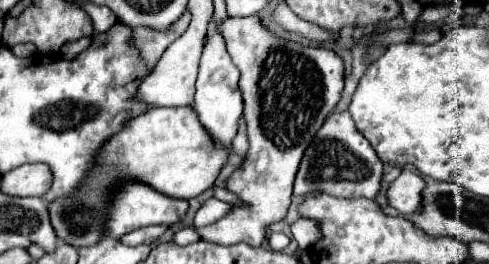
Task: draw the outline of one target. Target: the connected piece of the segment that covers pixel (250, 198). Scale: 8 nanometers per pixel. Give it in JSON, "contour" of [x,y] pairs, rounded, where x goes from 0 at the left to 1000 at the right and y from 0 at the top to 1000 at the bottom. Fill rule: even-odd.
{"contour":[[[524,61],[466,68],[462,91],[454,91],[454,121],[458,121],[466,205],[479,250],[491,265],[487,333],[499,371],[499,447],[507,470],[507,538],[511,538],[499,614],[491,621],[487,644],[474,652],[462,712],[474,735],[483,735],[499,773],[495,780],[474,773],[474,788],[466,795],[466,818],[454,818],[429,856],[401,864],[401,879],[409,886],[413,909],[438,917],[438,924],[466,932],[466,924],[499,917],[507,932],[532,932],[544,909],[544,864],[585,826],[605,636],[613,621],[622,561],[638,538],[658,462],[667,455],[667,439],[679,424],[679,409],[695,379],[695,356],[703,333],[703,242],[687,212],[683,189],[626,182],[605,159],[585,159],[560,136],[532,91]]]}

